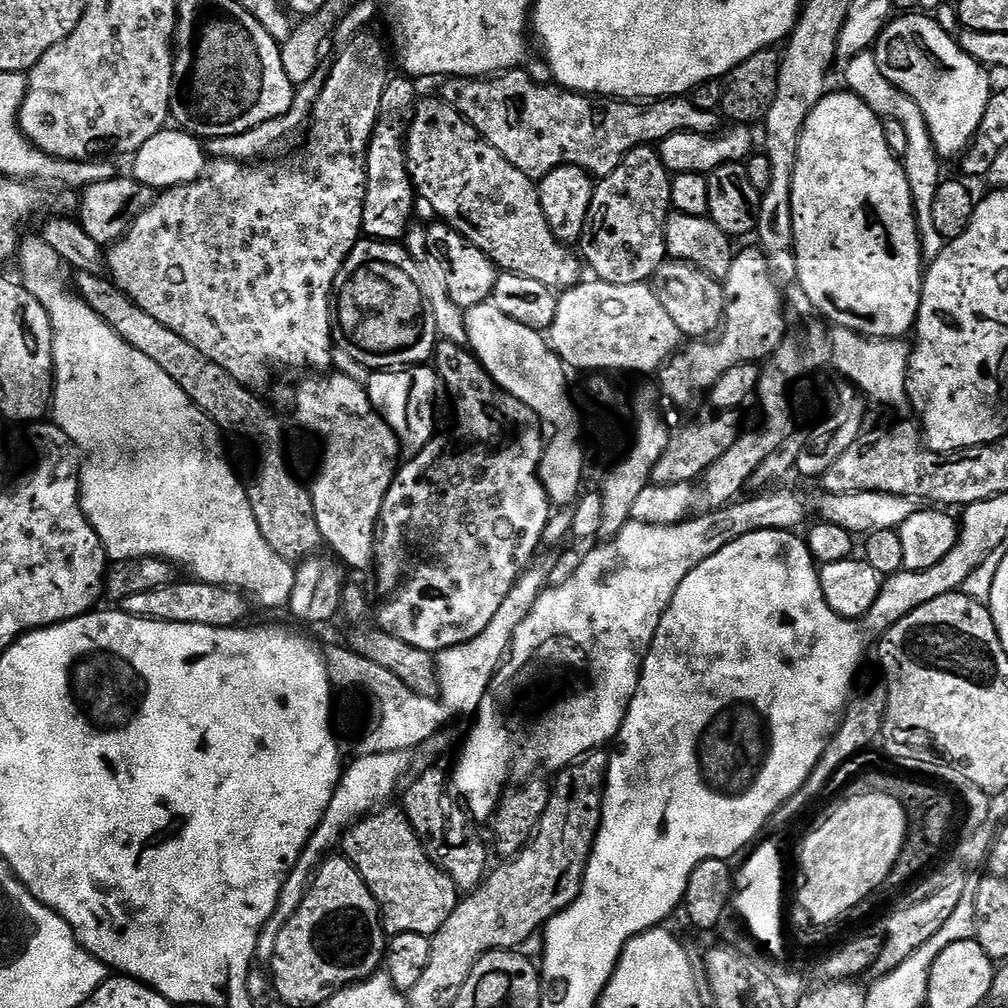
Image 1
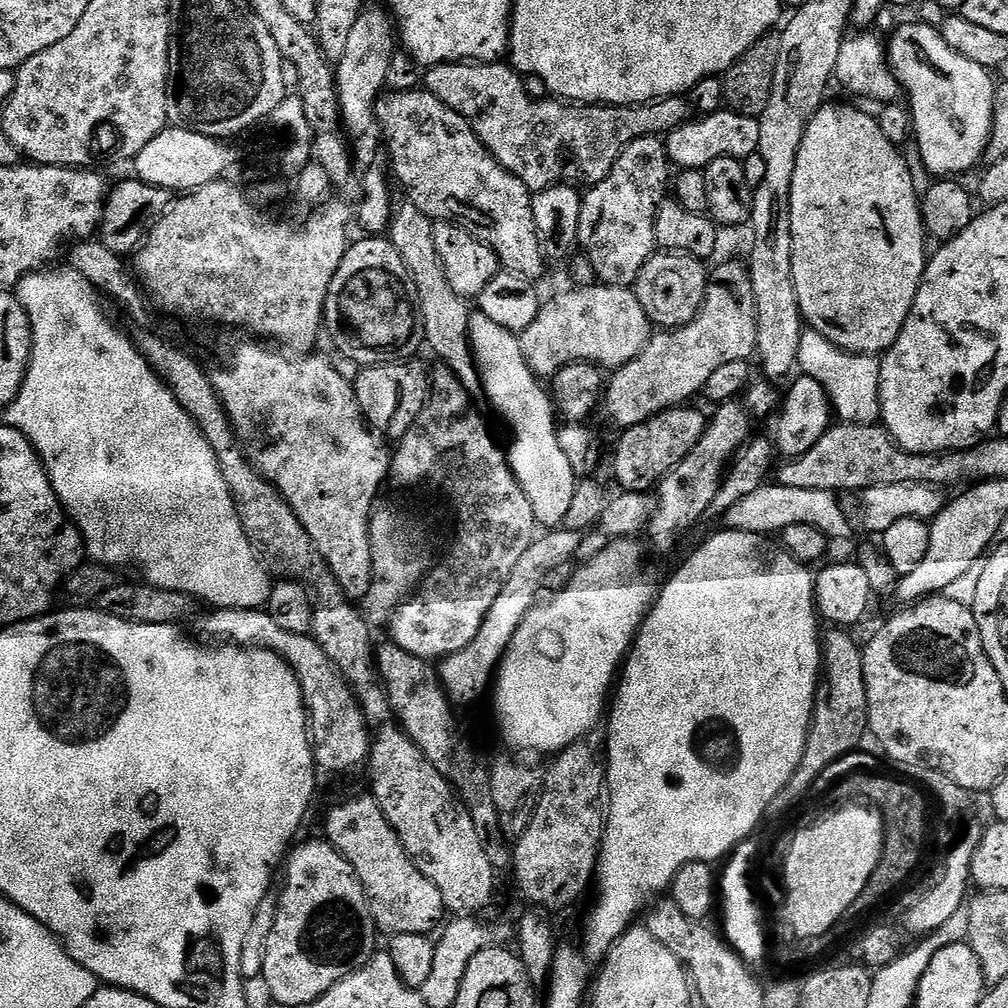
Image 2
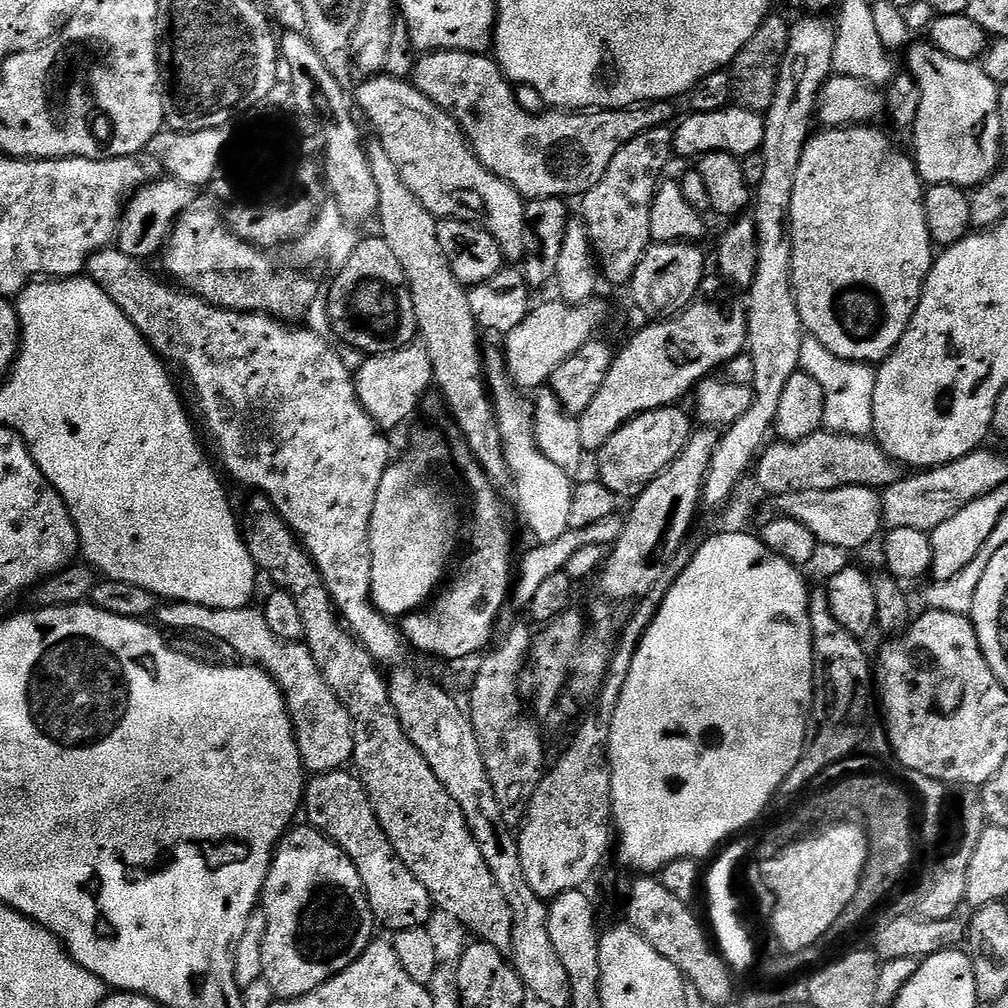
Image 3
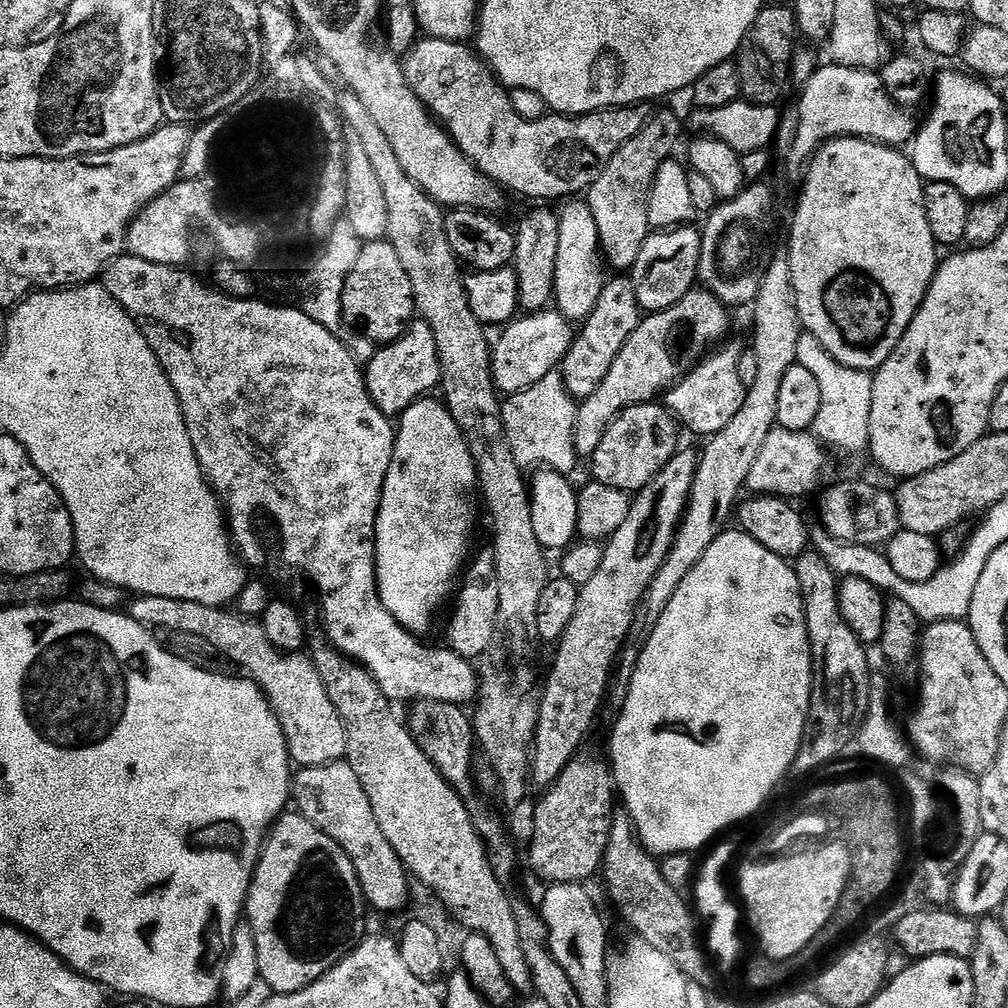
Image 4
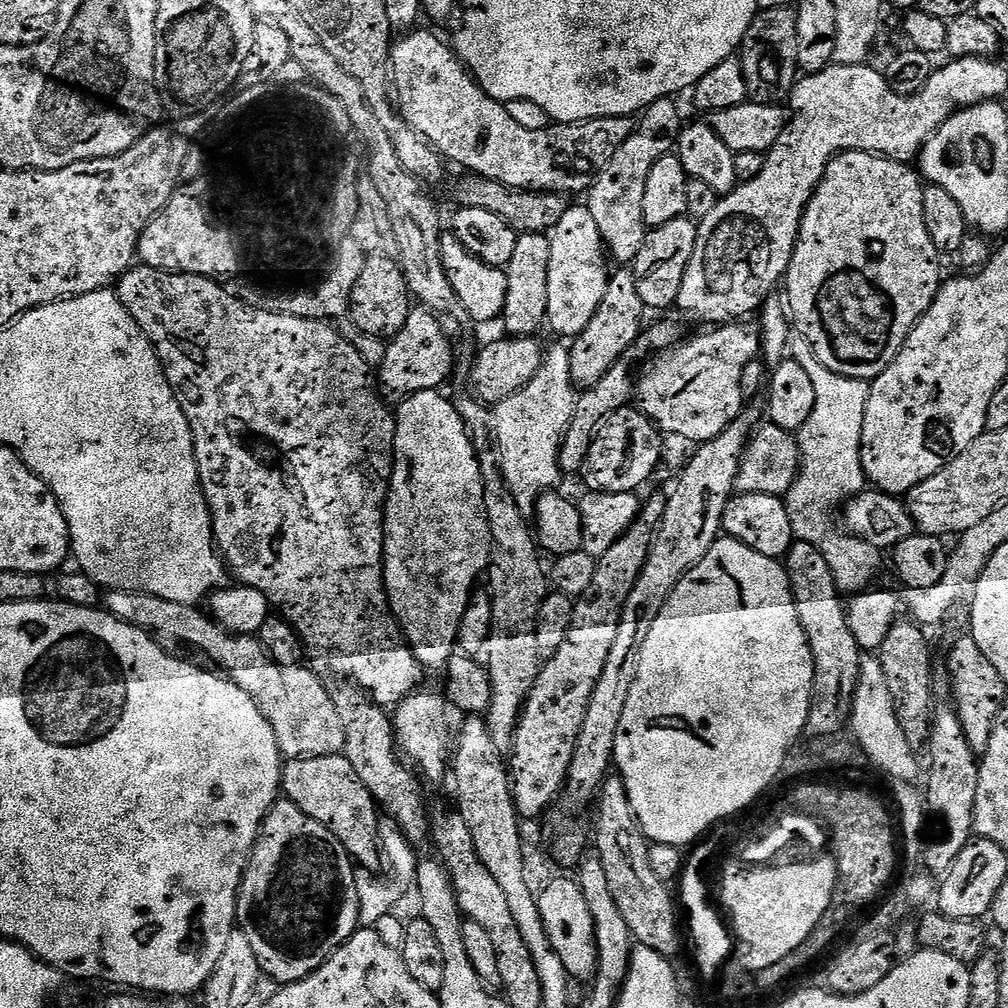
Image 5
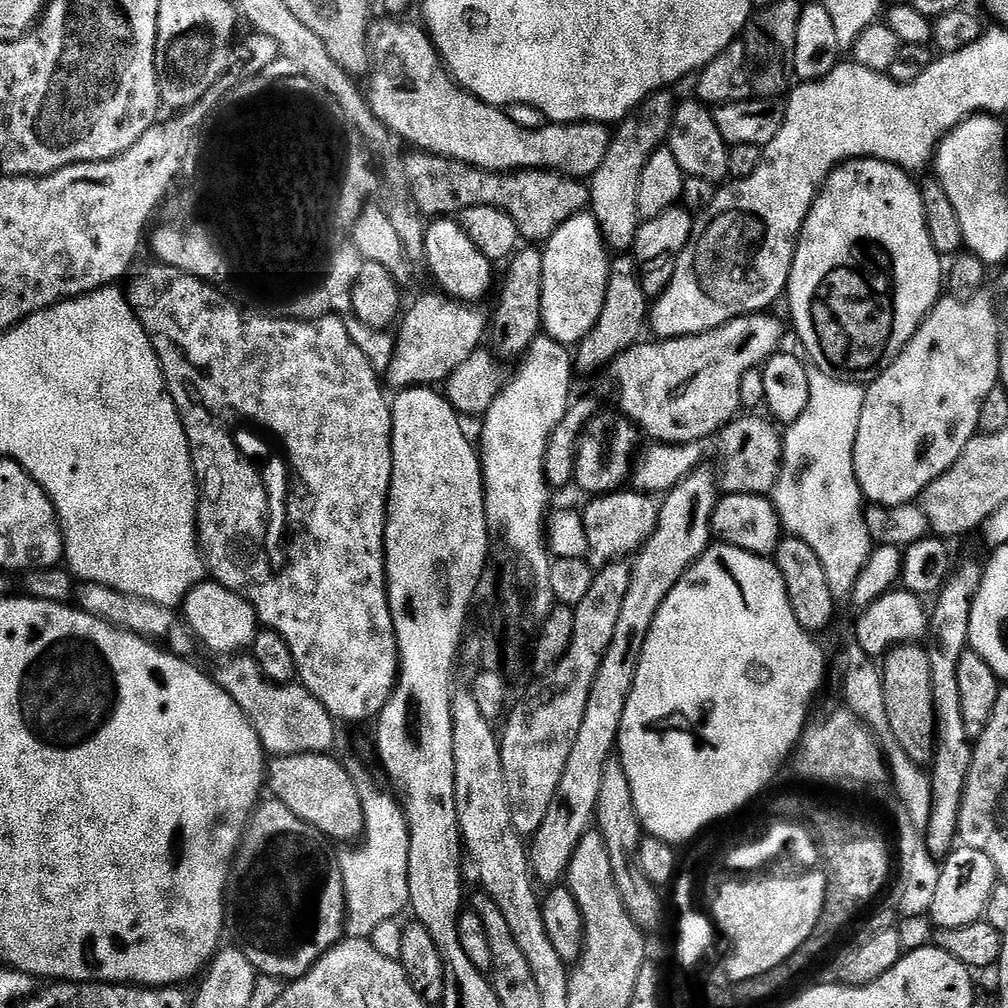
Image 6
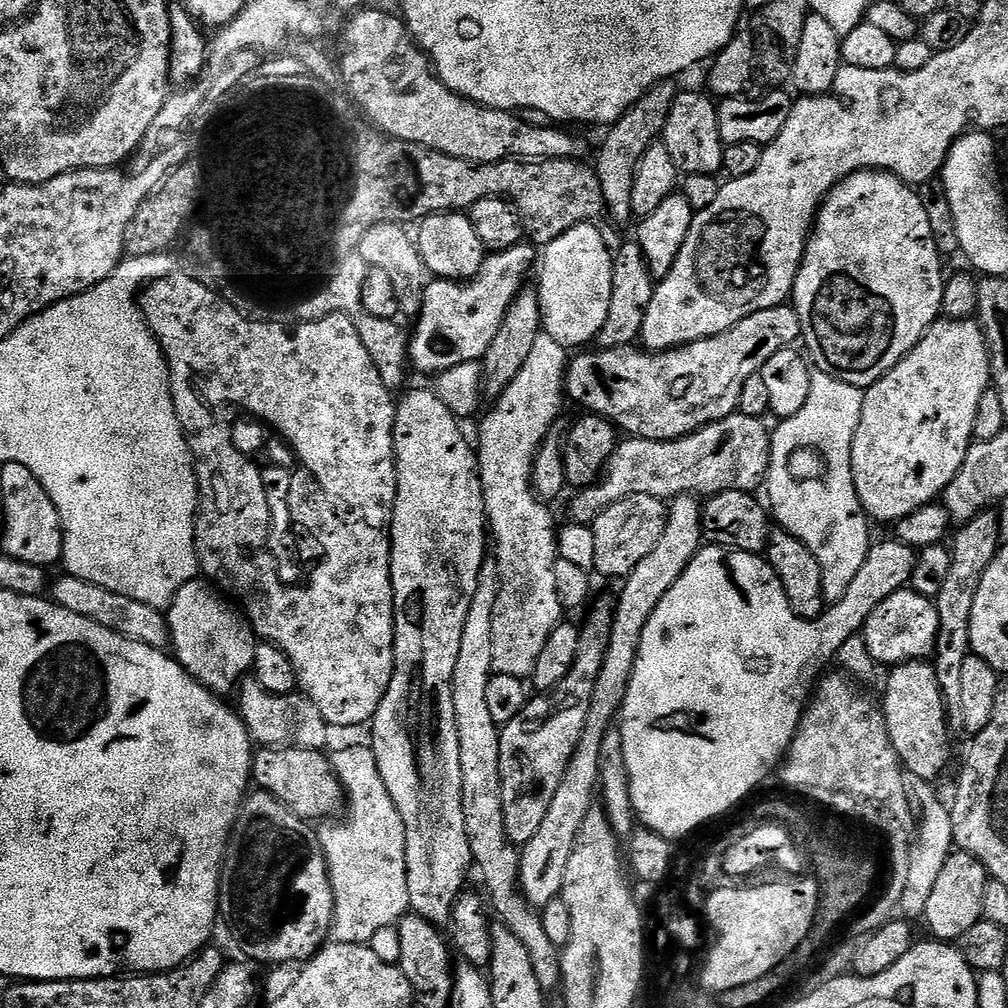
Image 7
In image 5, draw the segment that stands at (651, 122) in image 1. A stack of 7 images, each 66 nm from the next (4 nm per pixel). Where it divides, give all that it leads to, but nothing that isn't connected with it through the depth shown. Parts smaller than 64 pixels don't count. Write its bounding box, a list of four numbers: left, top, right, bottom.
[388,31,633,193]

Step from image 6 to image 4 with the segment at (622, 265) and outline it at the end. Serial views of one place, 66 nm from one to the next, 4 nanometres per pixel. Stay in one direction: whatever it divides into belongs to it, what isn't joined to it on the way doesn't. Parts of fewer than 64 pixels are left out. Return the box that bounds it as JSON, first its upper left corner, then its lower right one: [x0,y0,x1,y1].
[560,276,642,400]

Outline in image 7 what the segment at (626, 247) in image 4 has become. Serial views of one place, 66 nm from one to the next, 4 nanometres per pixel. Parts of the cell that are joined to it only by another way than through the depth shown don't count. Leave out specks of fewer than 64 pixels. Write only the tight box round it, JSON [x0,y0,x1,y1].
[594,79,678,225]

